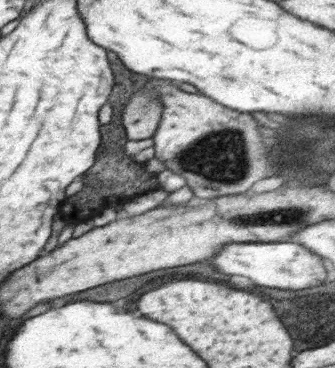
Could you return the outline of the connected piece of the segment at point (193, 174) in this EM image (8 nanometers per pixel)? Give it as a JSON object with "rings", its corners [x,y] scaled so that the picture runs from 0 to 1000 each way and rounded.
{"rings":[[[445,217],[433,228],[436,245],[478,255],[484,274],[475,348],[454,370],[460,427],[493,457],[537,473],[582,533],[648,538],[719,527],[773,495],[773,484],[821,478],[821,440],[797,429],[797,397],[785,380],[773,413],[779,364],[767,332],[743,310],[690,299],[594,250],[534,245],[525,226],[475,217]]]}

